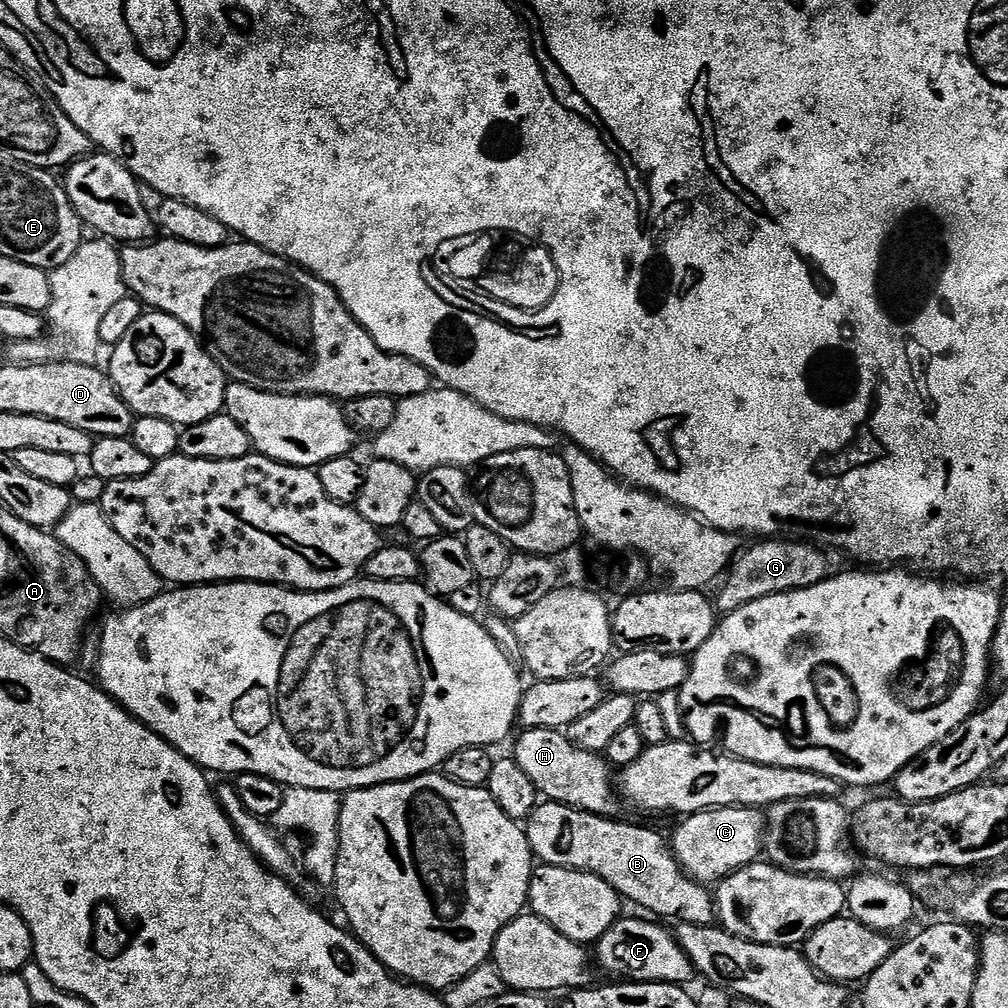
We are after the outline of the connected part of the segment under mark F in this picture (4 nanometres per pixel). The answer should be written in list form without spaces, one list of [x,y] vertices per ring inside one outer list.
[[[627,918],[617,920],[616,924],[614,926],[610,926],[610,930],[606,930],[606,934],[602,934],[602,938],[596,941],[594,945],[594,951],[596,951],[596,956],[594,952],[595,963],[597,960],[597,962],[600,963],[610,975],[612,975],[609,977],[619,978],[624,982],[639,982],[641,984],[678,984],[681,986],[688,986],[688,983],[690,983],[692,980],[692,976],[694,977],[694,969],[692,963],[690,962],[690,958],[684,953],[680,943],[676,941],[675,935],[673,935],[669,929],[667,932],[667,930],[663,928],[663,926],[665,927],[663,923],[653,922],[651,919],[648,920],[627,920]]]

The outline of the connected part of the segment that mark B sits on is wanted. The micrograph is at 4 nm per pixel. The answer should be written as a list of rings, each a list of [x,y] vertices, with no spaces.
[[[542,802],[528,817],[526,831],[528,845],[537,861],[553,868],[592,872],[625,901],[633,900],[638,907],[653,912],[648,913],[653,917],[676,924],[712,924],[716,920],[713,893],[685,874],[669,841],[665,837],[663,840],[652,828],[623,824],[620,818],[596,816],[568,804]]]

